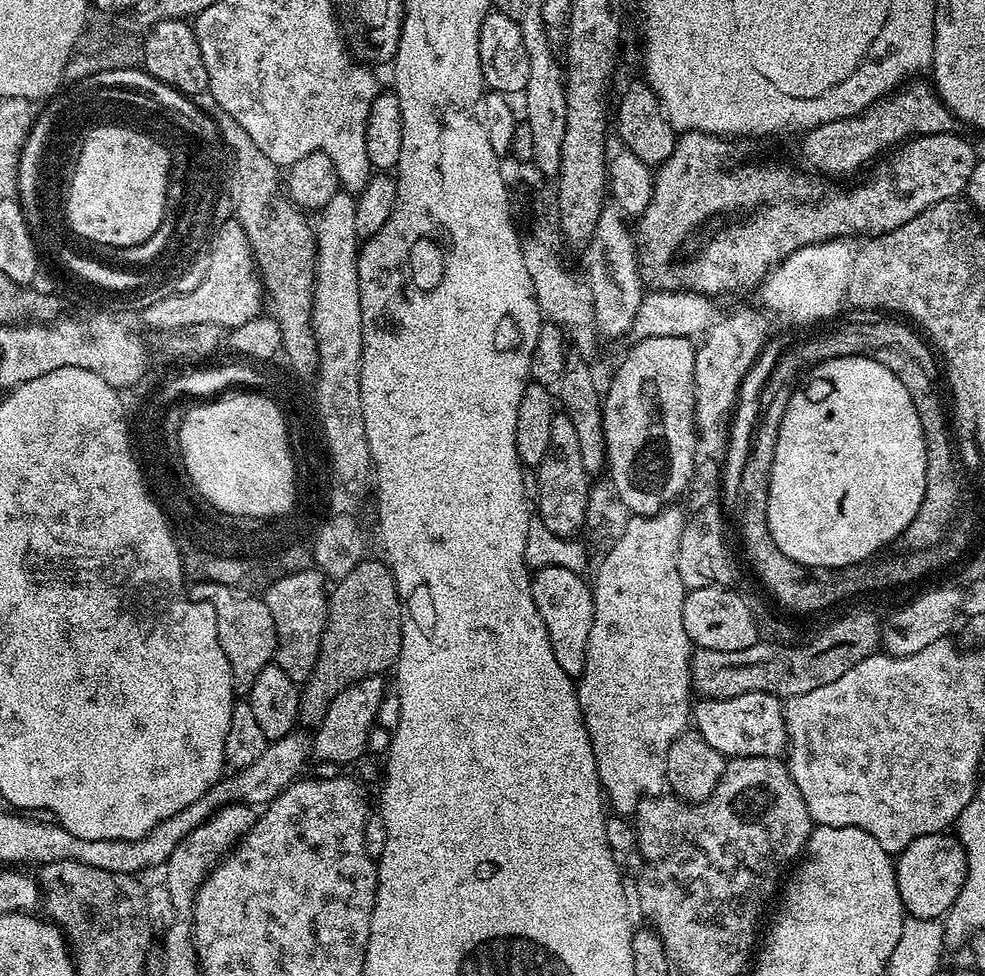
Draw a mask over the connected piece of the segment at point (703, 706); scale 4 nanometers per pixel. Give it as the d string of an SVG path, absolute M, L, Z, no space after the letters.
M765 692L738 694L734 698L697 699L690 712L695 731L700 733L714 750L726 758L738 756L775 756L787 753L788 731L784 721L784 706L779 696Z

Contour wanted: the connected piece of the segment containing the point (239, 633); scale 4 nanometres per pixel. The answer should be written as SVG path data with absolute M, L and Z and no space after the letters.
M220 587L195 588L194 596L207 597L216 603L220 628L218 642L222 654L226 654L226 662L230 662L232 691L237 697L247 697L249 690L254 686L254 678L262 674L267 664L273 663L276 655L276 631L274 618L270 618L270 606L266 606L266 602L259 595L255 594L248 600L247 597L241 597Z

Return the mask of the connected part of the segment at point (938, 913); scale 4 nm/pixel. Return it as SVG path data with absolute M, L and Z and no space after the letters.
M948 832L922 835L910 842L895 859L899 897L907 915L917 920L941 919L951 911L965 884L966 856L959 839Z

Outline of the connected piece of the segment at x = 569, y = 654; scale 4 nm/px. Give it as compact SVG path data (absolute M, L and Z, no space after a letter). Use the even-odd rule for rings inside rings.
M561 566L539 569L532 576L534 606L538 606L538 614L542 614L542 626L546 626L550 638L550 650L554 650L558 666L573 678L578 678L586 666L586 642L590 638L590 626L594 626L592 584L584 580L583 575Z

